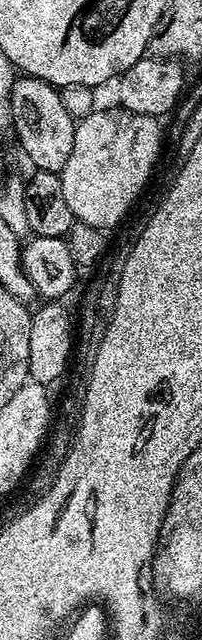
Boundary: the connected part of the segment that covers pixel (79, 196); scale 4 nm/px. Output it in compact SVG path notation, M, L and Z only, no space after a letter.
M114 107L114 109L97 109L84 114L76 122L75 125L75 143L71 143L71 156L68 157L67 163L60 171L61 182L63 183L63 196L67 199L67 203L71 206L74 218L83 223L91 223L91 227L100 229L102 231L109 231L112 225L117 225L129 213L129 208L137 201L137 196L145 189L145 184L149 181L149 176L153 173L153 168L157 165L157 156L161 153L161 124L162 122L155 117L148 117L147 115L139 115L132 113L129 109L122 109Z

